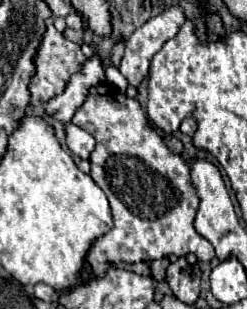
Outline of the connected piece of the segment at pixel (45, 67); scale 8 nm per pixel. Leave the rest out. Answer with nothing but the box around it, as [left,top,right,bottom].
[29,23,87,105]

